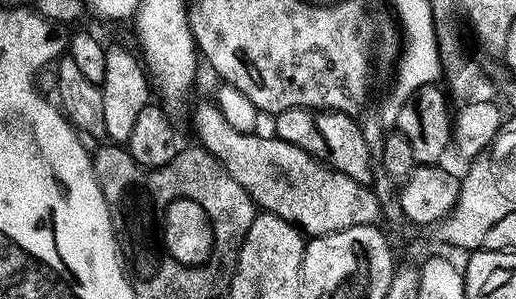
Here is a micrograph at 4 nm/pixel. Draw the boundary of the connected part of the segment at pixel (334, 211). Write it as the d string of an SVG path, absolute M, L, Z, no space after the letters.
M217 103L194 108L194 136L240 182L240 186L262 212L271 212L313 238L348 230L352 226L377 225L383 219L381 206L363 181L340 174L329 164L314 159L304 148L278 139L273 134L258 136L228 126Z

